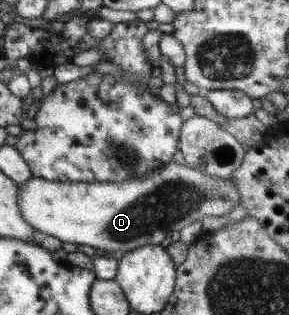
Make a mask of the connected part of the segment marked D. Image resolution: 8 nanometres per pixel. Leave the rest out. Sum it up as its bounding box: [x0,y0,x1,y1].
[17,162,239,253]

